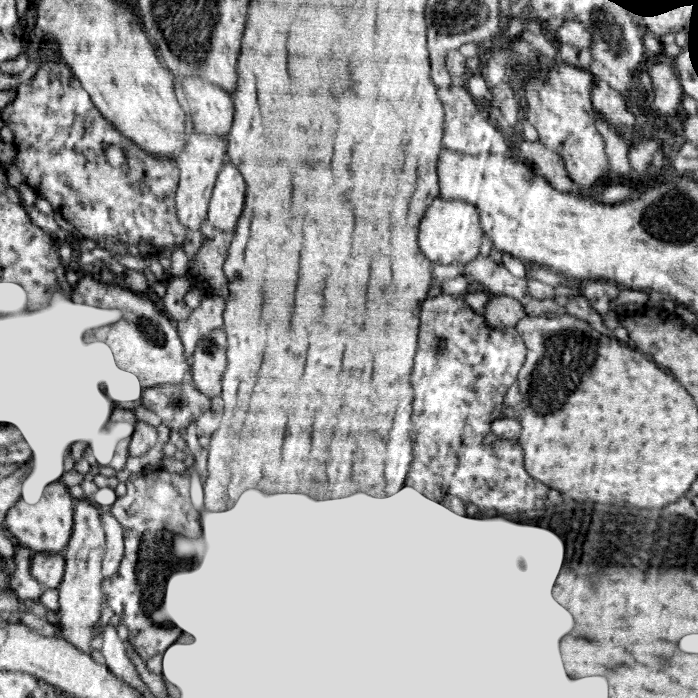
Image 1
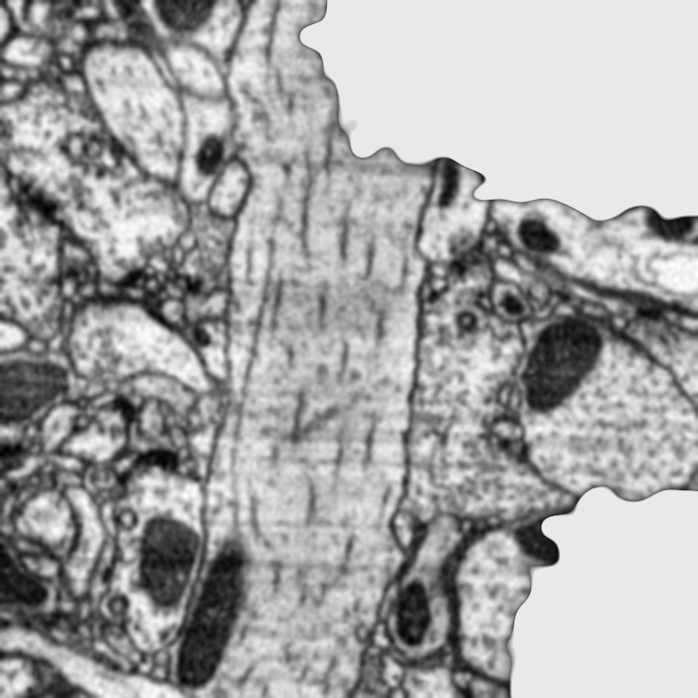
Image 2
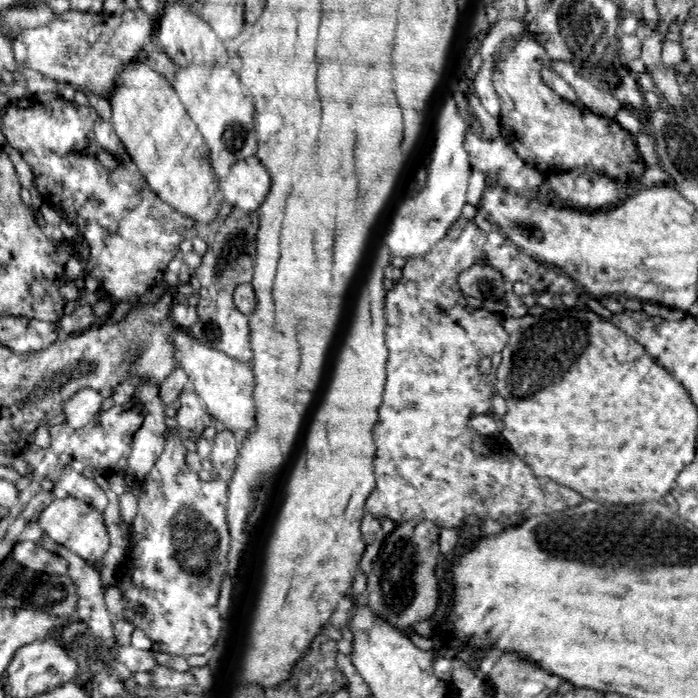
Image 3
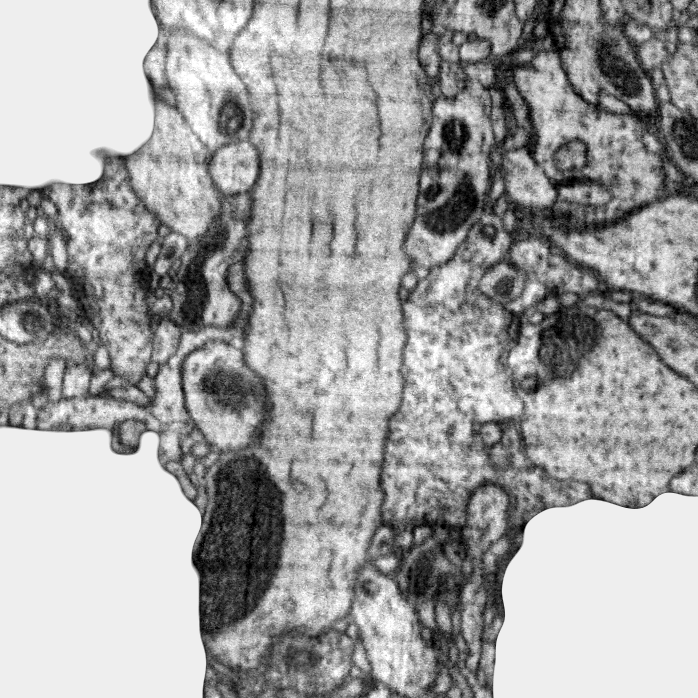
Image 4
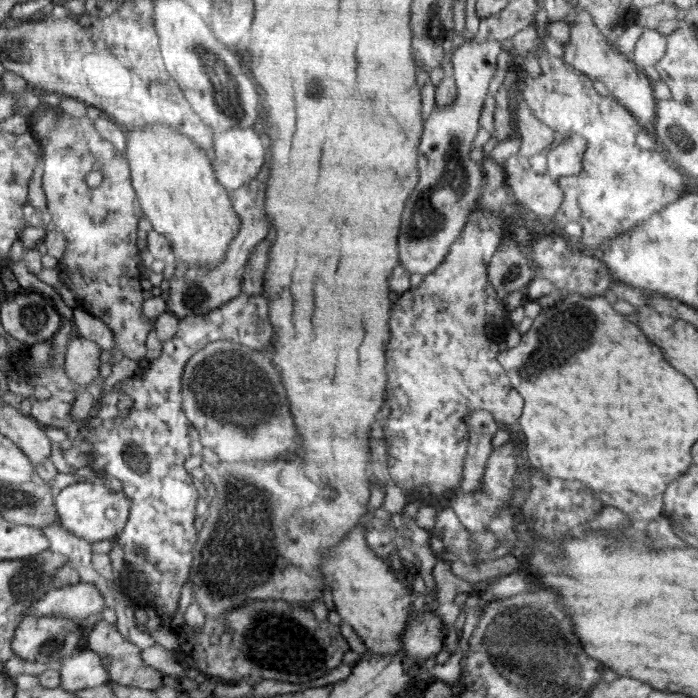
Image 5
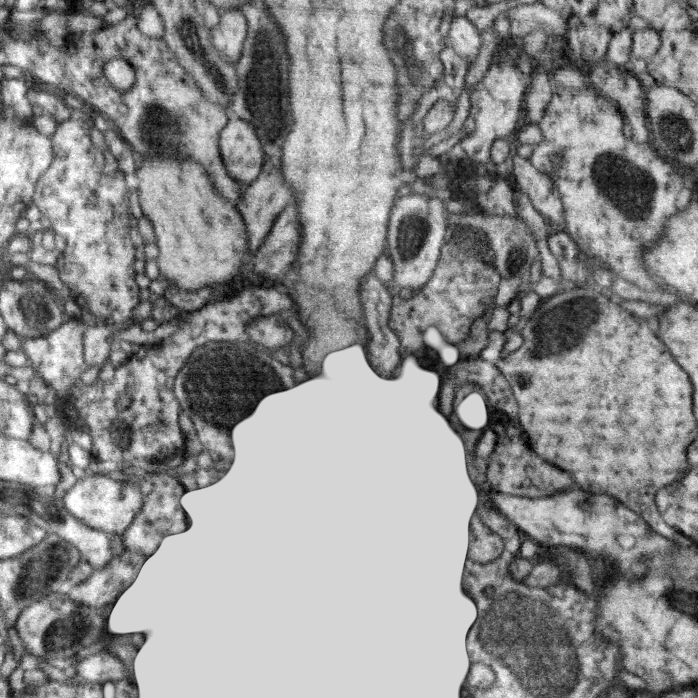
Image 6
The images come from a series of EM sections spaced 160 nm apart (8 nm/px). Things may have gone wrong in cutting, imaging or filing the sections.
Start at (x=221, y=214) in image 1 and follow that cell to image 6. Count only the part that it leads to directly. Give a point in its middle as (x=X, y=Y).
(x=242, y=153)

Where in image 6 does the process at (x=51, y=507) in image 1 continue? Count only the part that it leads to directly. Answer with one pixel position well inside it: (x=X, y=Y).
(x=110, y=505)

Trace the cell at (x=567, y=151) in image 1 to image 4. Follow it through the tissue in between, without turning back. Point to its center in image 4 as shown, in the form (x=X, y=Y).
(x=616, y=159)

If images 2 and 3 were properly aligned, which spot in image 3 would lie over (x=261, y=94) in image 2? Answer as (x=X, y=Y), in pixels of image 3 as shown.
(x=274, y=98)

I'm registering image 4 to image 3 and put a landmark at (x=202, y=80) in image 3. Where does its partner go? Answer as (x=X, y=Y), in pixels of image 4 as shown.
(x=192, y=77)

